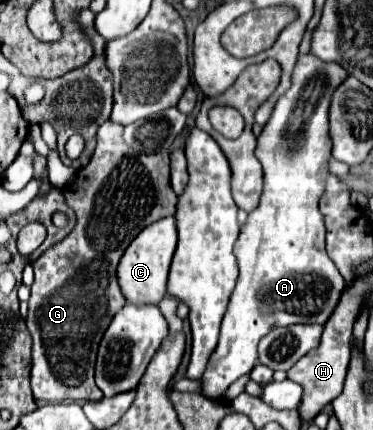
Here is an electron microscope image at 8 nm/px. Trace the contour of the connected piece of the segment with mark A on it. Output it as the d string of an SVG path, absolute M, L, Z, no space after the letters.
M299 56L291 74L291 88L277 100L269 122L257 138L255 156L263 164L263 192L259 206L249 214L241 234L235 242L235 256L239 258L239 280L231 294L227 314L221 324L219 344L213 350L207 368L201 378L201 394L209 400L223 398L225 390L243 374L249 374L257 364L257 344L273 326L289 324L325 324L339 296L345 288L345 280L327 256L325 250L325 222L319 212L319 198L323 196L329 178L331 138L329 138L329 106L333 92L343 84L349 72L337 62L323 62L317 56Z

